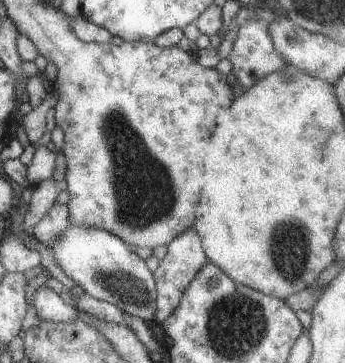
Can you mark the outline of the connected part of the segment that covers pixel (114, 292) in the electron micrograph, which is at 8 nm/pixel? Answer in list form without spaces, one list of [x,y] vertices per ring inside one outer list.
[[[68,223],[62,233],[44,248],[52,252],[62,274],[76,283],[88,297],[116,305],[126,315],[154,324],[156,285],[152,273],[118,237],[96,227]]]

